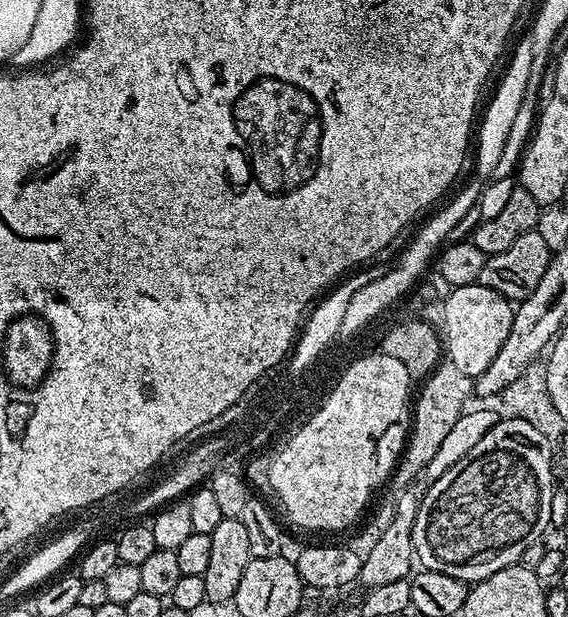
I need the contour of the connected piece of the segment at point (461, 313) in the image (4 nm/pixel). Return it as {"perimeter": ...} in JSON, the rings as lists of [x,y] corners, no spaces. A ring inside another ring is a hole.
{"perimeter":[[[478,281],[470,285],[453,287],[443,296],[444,327],[442,326],[442,343],[446,348],[447,362],[458,365],[462,373],[473,377],[481,375],[498,357],[502,345],[506,345],[506,337],[510,337],[510,325],[514,307],[507,299],[503,299],[494,289],[486,289]]]}

